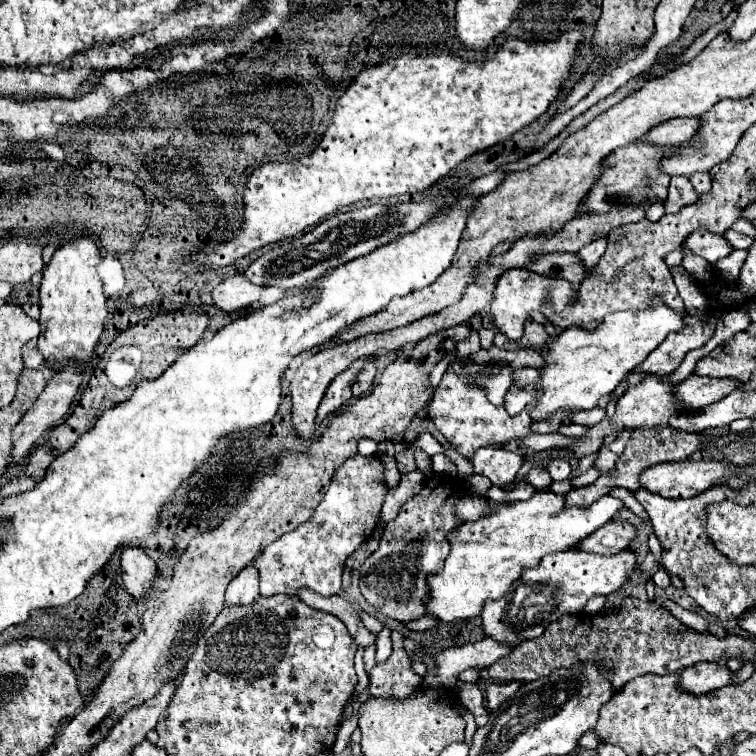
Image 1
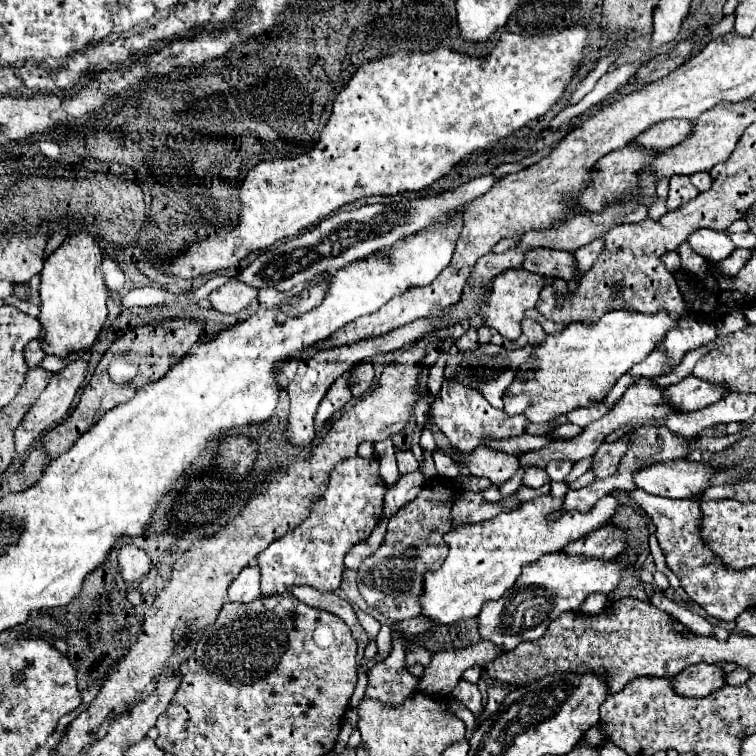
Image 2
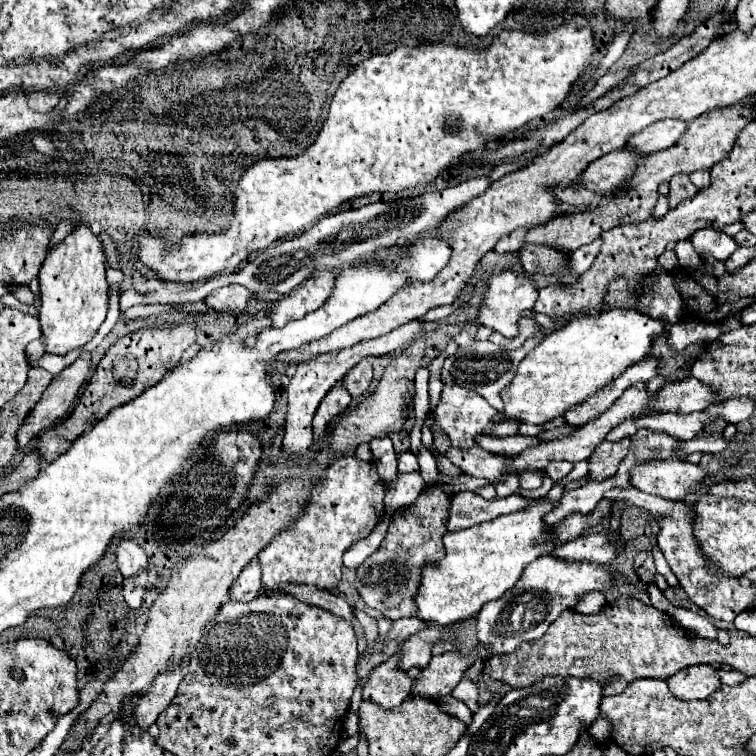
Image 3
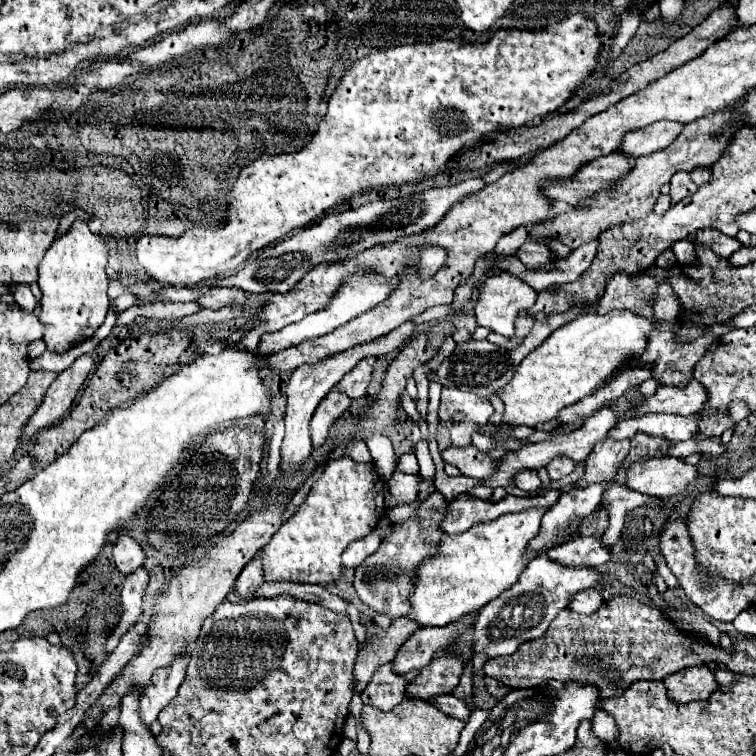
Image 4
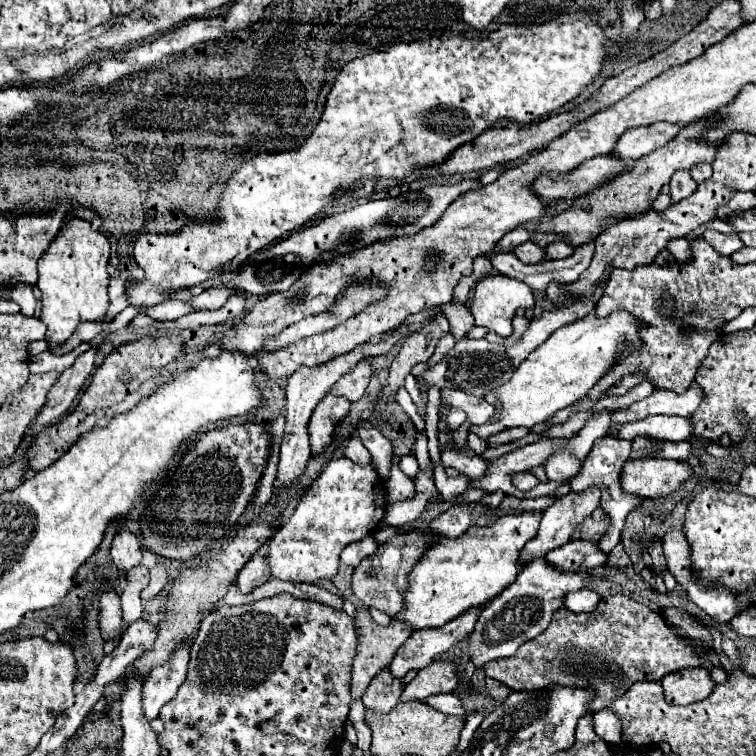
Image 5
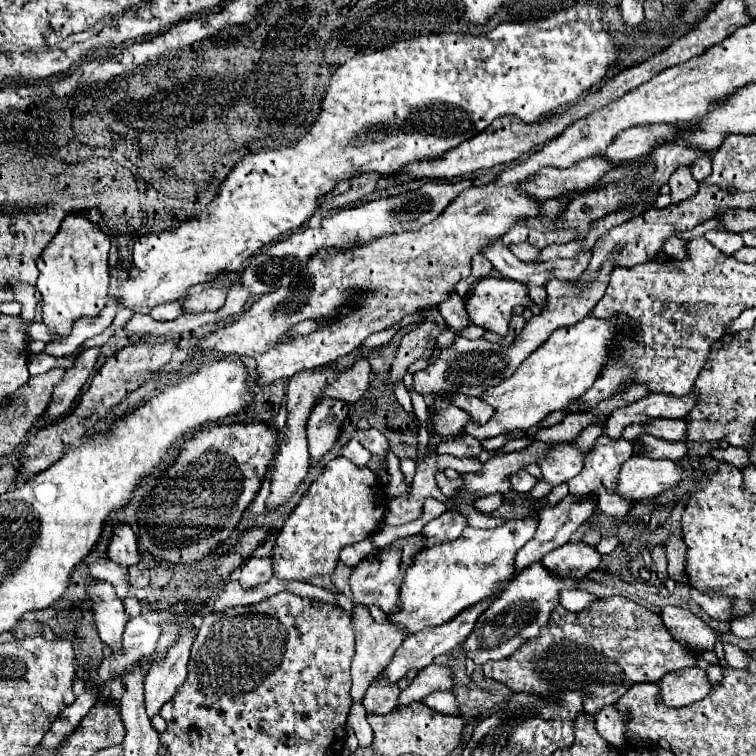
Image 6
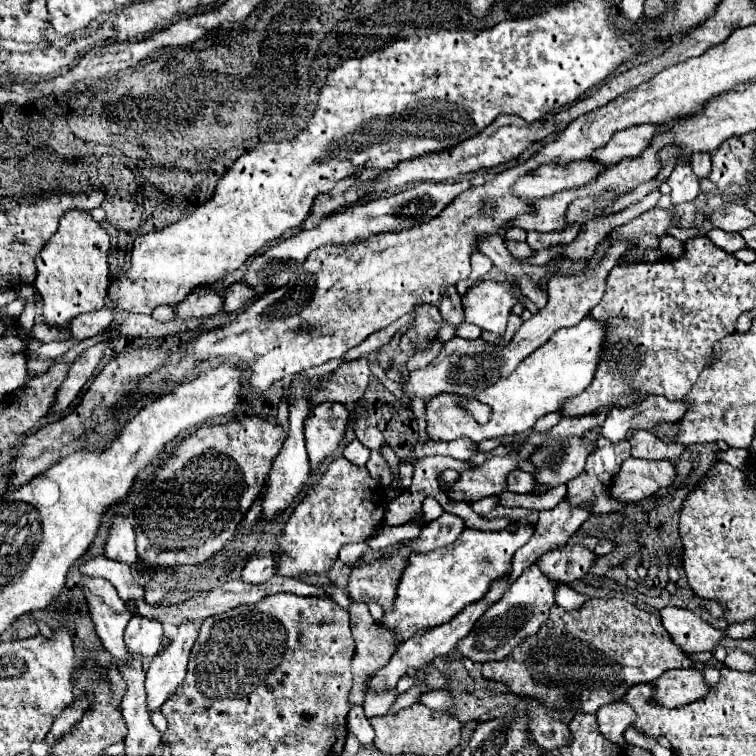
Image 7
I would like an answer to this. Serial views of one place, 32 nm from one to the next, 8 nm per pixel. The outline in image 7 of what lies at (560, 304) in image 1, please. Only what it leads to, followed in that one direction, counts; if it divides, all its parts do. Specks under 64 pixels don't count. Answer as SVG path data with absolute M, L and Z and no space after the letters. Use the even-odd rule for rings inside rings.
M496 280L478 282L476 286L468 288L468 292L462 296L466 322L502 336L512 306L520 304L518 298L520 292L522 290L518 282L496 282Z

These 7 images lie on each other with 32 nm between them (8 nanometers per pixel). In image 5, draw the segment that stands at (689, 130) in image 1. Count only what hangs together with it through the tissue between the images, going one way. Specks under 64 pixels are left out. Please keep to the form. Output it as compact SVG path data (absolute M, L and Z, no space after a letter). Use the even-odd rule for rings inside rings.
M656 122L644 128L632 128L622 134L612 154L622 156L624 160L638 160L640 156L646 156L656 148L662 148L668 142L672 142L678 132L680 126L668 122Z

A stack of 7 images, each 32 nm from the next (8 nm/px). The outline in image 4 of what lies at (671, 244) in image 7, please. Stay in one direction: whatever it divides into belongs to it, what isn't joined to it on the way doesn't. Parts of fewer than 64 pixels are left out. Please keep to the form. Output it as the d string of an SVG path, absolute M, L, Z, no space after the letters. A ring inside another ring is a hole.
M680 240L680 242L676 242L676 244L672 246L672 250L674 250L676 258L678 258L678 264L688 266L688 264L694 264L694 262L696 262L696 252L694 252L694 246L692 246L690 240Z

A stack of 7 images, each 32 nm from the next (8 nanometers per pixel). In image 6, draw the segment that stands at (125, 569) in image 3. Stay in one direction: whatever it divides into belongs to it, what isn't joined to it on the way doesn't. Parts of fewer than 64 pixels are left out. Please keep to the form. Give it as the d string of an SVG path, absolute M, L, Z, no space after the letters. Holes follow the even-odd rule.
M118 524L114 530L114 536L108 546L108 558L120 566L134 566L140 562L142 554L138 550L138 538L132 532L130 524Z

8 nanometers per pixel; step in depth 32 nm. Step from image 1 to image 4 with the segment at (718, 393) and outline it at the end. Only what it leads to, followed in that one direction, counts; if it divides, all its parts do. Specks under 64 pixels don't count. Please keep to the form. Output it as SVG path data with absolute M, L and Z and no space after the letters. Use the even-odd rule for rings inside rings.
M690 380L684 388L660 386L654 396L648 396L644 404L636 412L630 412L628 416L636 418L652 412L688 416L700 412L700 404L704 404L704 400L708 400L708 394L704 392L704 388L700 388L700 384L696 384L696 380Z

